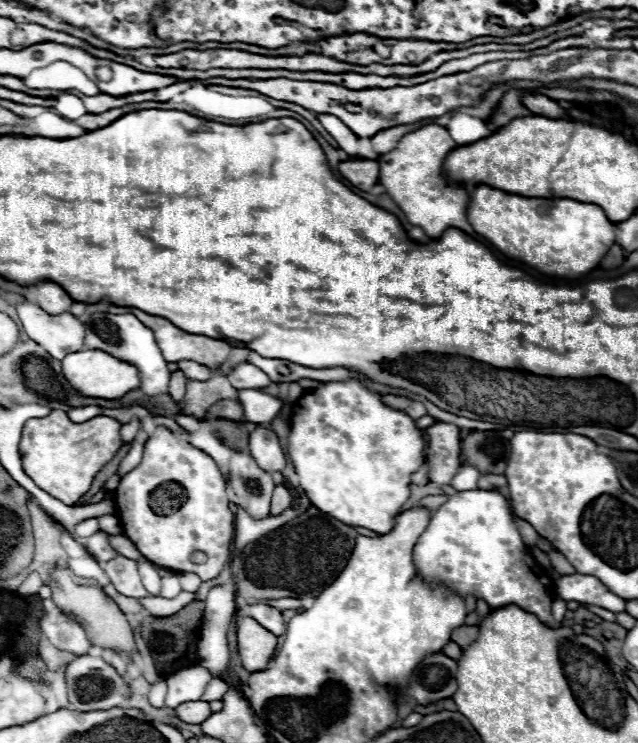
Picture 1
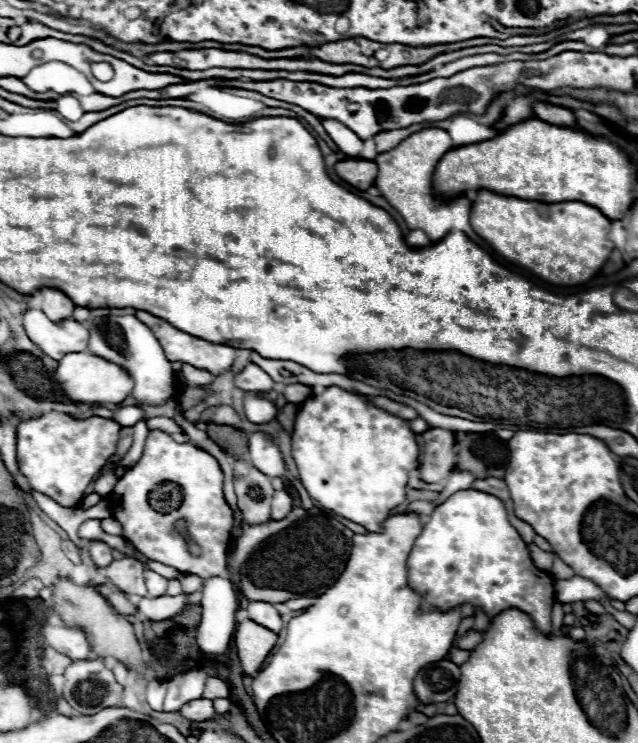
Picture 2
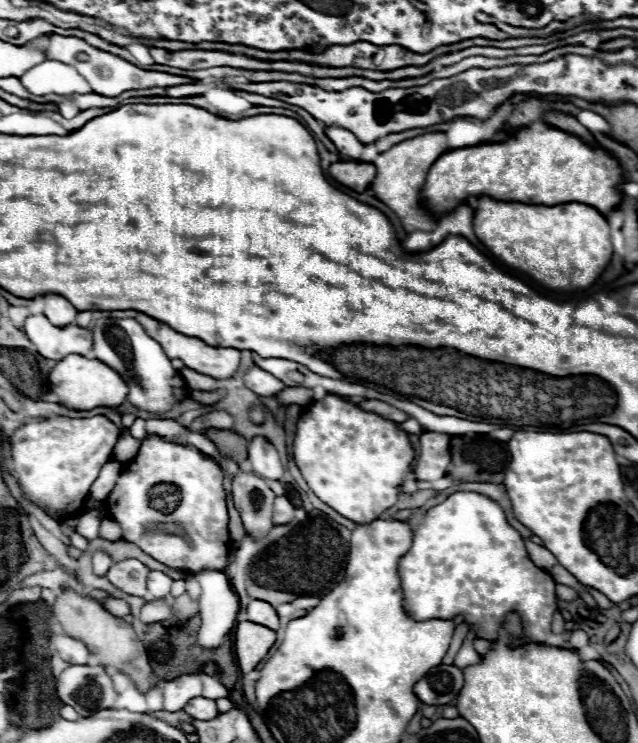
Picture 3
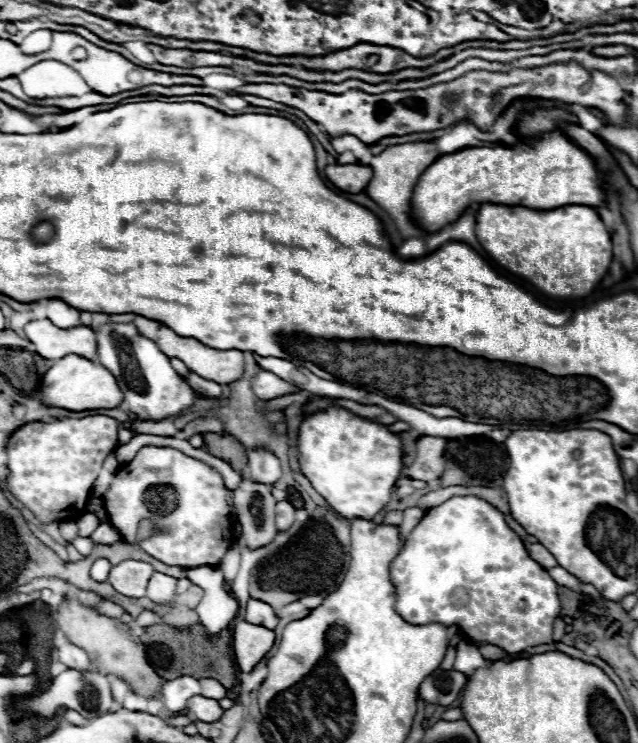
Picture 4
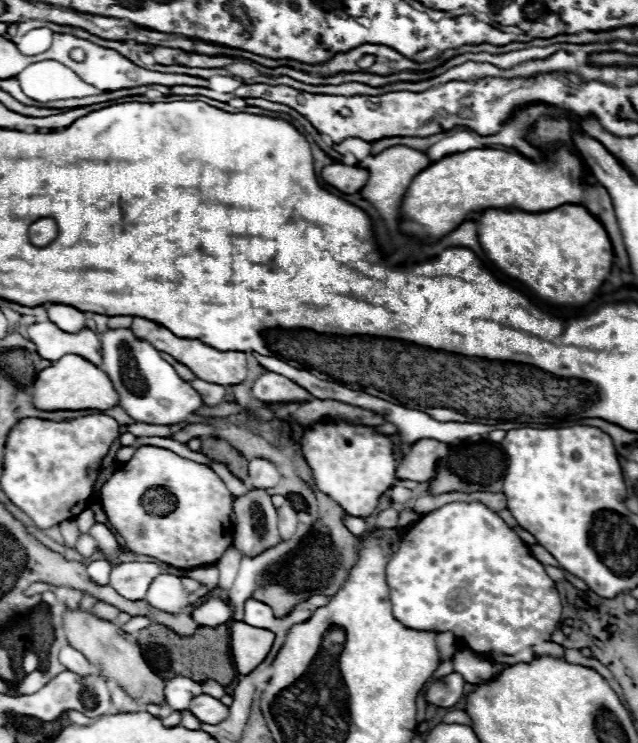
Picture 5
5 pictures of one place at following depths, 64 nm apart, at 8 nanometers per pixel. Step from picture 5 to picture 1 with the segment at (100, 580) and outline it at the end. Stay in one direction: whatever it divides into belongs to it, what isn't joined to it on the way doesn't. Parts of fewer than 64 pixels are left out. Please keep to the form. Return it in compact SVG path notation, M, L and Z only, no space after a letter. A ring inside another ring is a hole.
M98 532L98 534L90 536L88 542L86 542L88 552L90 552L98 562L108 562L108 560L112 560L112 558L116 556L116 552L112 550L112 546L108 544L108 536L110 536L110 534L106 534L106 532Z

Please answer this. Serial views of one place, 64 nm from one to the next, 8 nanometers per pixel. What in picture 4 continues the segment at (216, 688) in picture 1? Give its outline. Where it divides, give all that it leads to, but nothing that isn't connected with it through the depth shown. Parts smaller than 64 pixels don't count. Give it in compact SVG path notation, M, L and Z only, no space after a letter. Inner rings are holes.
M202 678L202 696L206 698L214 698L214 700L220 700L226 696L226 688L218 682L218 680L212 680L212 678Z

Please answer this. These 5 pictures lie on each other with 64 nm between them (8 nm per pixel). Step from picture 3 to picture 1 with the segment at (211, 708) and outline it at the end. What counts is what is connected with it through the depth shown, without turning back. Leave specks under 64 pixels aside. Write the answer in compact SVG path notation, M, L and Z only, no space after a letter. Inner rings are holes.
M200 700L200 702L184 702L176 708L176 714L180 720L188 722L188 724L200 724L204 722L204 718L208 718L212 714L210 704Z

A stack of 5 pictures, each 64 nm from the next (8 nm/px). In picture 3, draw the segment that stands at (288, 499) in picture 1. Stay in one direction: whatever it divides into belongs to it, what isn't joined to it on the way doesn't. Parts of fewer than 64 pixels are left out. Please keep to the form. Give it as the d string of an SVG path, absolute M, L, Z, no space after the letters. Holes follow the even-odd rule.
M278 496L274 502L274 524L284 526L294 518L294 506L288 502L286 496Z

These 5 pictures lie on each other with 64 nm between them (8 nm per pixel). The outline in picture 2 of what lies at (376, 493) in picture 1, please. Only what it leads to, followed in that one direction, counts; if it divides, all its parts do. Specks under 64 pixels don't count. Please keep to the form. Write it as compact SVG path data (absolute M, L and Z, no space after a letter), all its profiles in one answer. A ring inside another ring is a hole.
M336 386L300 404L292 456L314 500L372 532L380 530L390 510L404 502L408 474L418 468L418 444L408 422L372 406L366 396Z

